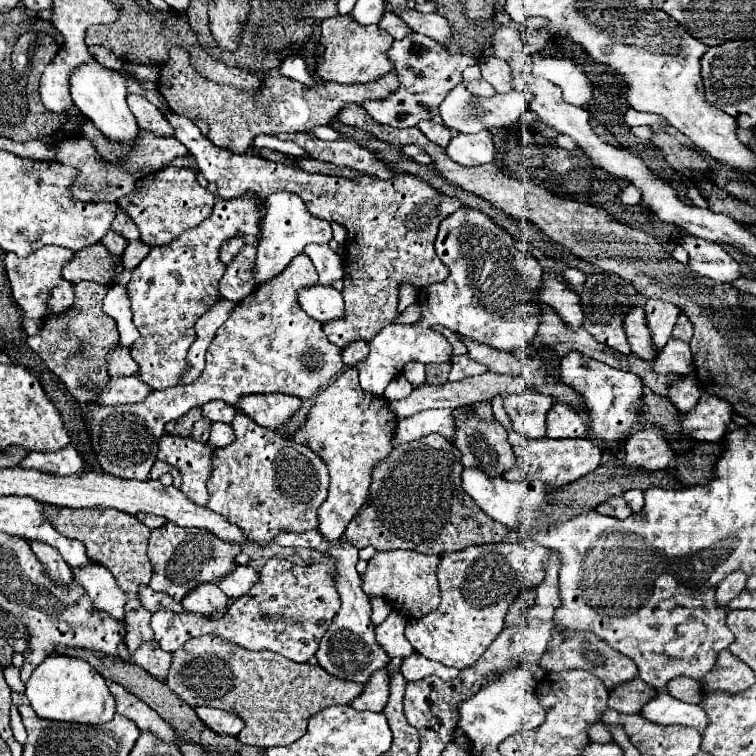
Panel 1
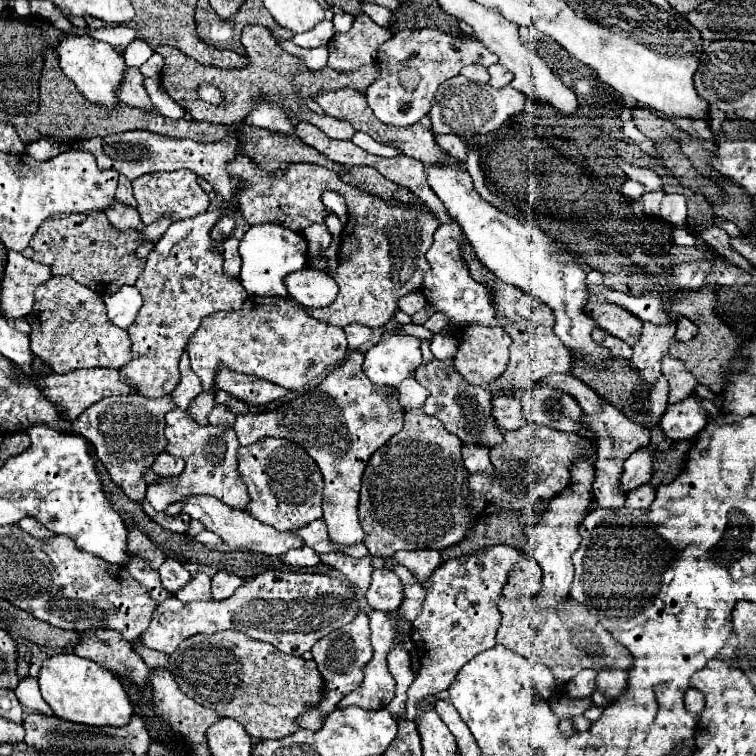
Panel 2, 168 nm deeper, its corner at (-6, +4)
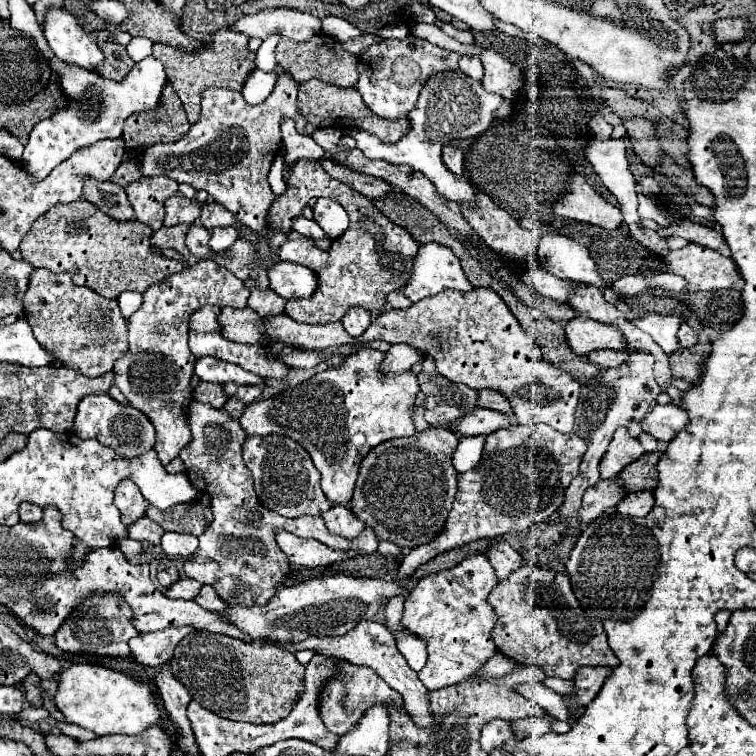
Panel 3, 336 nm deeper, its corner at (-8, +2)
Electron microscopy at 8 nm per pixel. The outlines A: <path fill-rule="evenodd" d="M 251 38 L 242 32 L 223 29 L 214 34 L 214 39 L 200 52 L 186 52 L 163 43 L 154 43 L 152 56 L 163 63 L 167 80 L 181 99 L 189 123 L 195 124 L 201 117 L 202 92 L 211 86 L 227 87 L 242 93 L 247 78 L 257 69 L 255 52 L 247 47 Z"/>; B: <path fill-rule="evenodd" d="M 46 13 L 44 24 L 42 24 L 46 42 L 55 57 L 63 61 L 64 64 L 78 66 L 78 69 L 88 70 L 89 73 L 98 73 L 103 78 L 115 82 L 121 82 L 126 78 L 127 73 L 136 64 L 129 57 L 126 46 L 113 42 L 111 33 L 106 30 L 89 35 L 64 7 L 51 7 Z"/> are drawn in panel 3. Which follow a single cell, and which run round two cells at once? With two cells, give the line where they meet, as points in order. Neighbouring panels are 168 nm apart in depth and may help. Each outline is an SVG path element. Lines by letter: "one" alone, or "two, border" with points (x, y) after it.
A: one
B: two, border (94, 35), (95, 41), (104, 56), (104, 60), (98, 66), (98, 72)

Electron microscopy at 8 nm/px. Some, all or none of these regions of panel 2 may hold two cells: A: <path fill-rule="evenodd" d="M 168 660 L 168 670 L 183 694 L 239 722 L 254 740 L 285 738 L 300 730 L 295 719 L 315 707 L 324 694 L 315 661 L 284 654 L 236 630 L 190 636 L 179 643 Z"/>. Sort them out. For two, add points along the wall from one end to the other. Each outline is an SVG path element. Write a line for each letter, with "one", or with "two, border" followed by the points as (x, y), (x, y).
A: one

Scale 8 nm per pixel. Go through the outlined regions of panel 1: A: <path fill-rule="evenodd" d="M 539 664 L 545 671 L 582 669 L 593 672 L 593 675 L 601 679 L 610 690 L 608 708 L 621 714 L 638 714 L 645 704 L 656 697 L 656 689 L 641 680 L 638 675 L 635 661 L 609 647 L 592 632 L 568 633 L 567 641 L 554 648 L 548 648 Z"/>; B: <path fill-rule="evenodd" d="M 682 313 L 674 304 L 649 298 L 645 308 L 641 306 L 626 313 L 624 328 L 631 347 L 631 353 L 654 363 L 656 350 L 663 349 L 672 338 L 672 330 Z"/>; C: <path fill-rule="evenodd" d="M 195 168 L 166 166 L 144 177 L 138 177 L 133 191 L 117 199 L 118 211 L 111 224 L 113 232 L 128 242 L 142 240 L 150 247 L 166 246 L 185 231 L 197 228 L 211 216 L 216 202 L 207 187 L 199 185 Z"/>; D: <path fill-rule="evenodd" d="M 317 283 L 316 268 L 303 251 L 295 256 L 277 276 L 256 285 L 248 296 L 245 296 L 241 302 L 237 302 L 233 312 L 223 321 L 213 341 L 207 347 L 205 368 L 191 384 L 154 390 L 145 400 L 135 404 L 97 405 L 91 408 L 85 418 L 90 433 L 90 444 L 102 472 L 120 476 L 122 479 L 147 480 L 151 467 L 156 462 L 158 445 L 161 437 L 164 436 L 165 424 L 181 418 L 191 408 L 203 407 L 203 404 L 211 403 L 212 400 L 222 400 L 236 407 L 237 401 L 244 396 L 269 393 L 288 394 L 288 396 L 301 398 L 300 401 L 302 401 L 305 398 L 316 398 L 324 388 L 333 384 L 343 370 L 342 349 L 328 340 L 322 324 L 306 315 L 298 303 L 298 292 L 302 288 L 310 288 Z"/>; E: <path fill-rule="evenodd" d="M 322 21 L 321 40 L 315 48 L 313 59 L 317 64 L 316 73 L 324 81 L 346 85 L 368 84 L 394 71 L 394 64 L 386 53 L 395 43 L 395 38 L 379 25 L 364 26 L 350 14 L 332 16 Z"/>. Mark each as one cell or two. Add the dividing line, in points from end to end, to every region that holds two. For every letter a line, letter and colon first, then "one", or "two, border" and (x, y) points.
A: two, border (638, 676), (620, 683), (610, 691)
B: two, border (644, 308), (645, 323), (649, 328), (650, 338), (655, 350)
C: two, border (118, 209), (136, 226), (140, 239)
D: one
E: one

